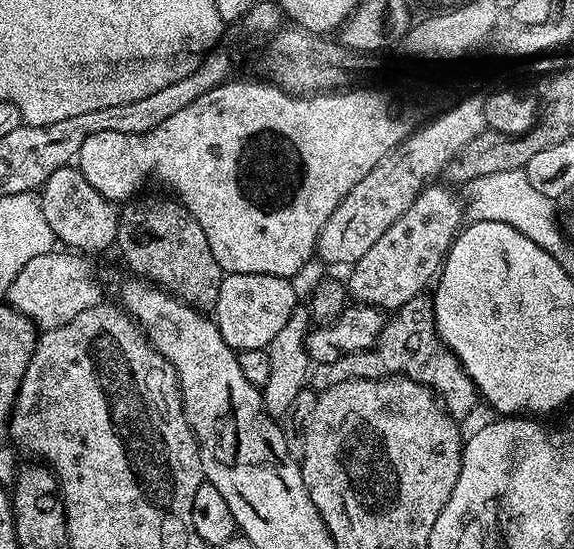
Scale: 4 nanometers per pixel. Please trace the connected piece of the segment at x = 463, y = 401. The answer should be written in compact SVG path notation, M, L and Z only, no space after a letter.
M425 294L407 300L407 304L392 311L373 349L348 354L334 362L314 365L311 370L311 386L320 392L352 378L390 376L404 376L422 382L437 395L446 412L458 420L465 418L471 408L479 405L476 384L471 380L471 376L467 376L456 356L445 346L443 339L437 335L433 304Z

